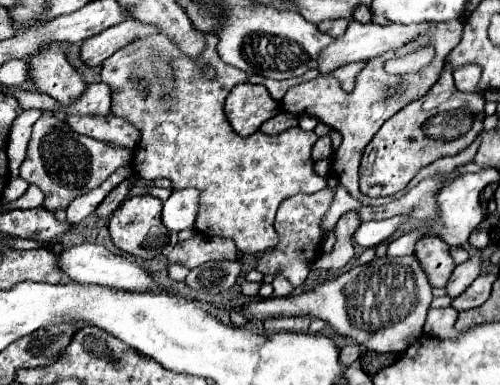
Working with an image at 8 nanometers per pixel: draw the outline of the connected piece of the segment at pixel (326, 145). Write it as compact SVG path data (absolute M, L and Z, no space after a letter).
M322 136L322 138L318 138L316 146L312 148L312 158L314 158L314 160L322 160L322 158L330 158L330 156L332 156L330 136Z

